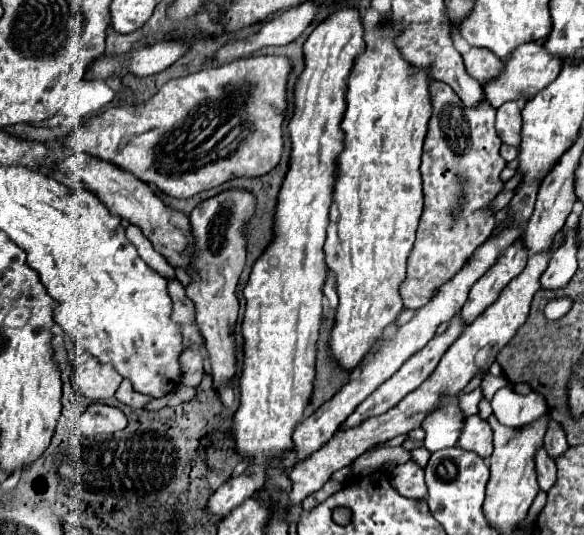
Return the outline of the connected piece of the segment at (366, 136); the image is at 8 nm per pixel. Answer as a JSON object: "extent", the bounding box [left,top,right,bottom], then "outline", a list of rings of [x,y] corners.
{"extent":[325,21,431,369],"outline":[[[389,21],[381,23],[377,29],[365,33],[367,51],[355,59],[349,91],[347,91],[347,111],[343,117],[345,149],[337,159],[339,169],[339,189],[333,191],[331,205],[331,225],[325,241],[327,265],[337,275],[339,307],[335,313],[335,327],[331,329],[329,347],[339,365],[345,369],[355,369],[371,345],[383,335],[383,329],[395,323],[403,301],[399,295],[399,285],[405,279],[407,255],[415,241],[417,223],[423,211],[423,191],[421,191],[421,149],[427,133],[427,121],[431,117],[429,103],[429,73],[415,69],[407,63],[397,47],[393,45],[393,35]]]}

